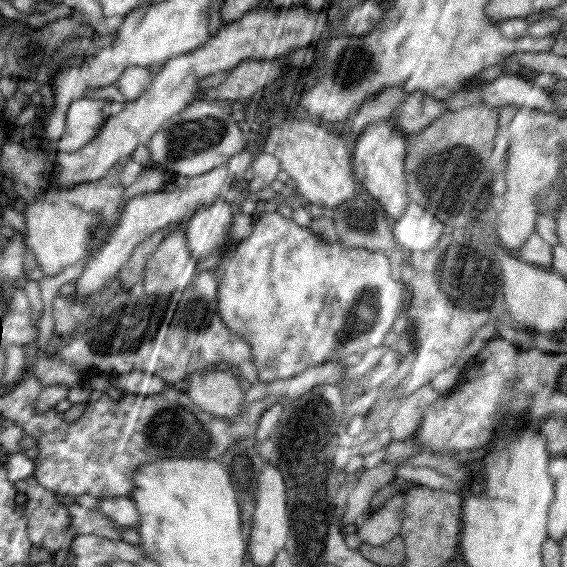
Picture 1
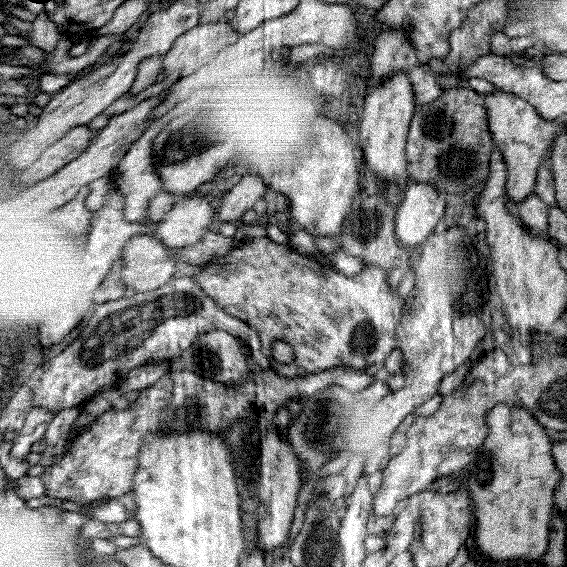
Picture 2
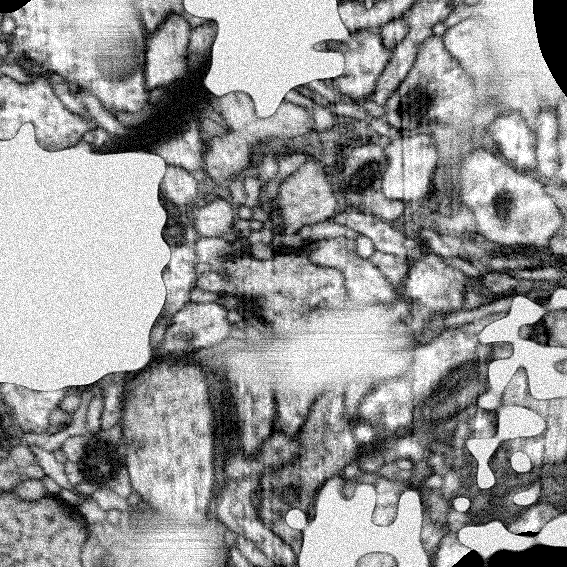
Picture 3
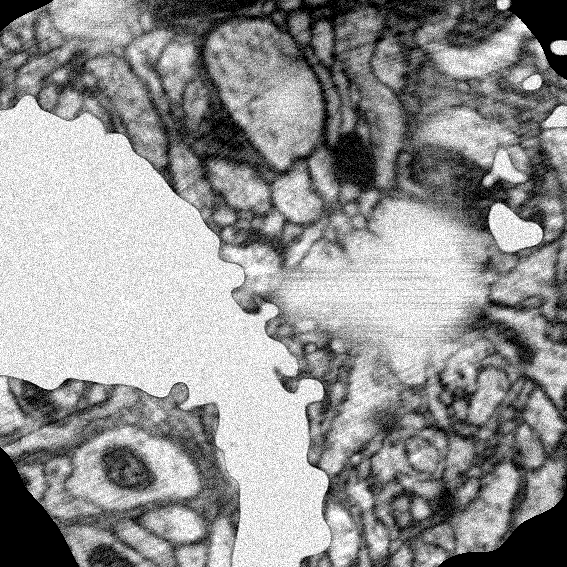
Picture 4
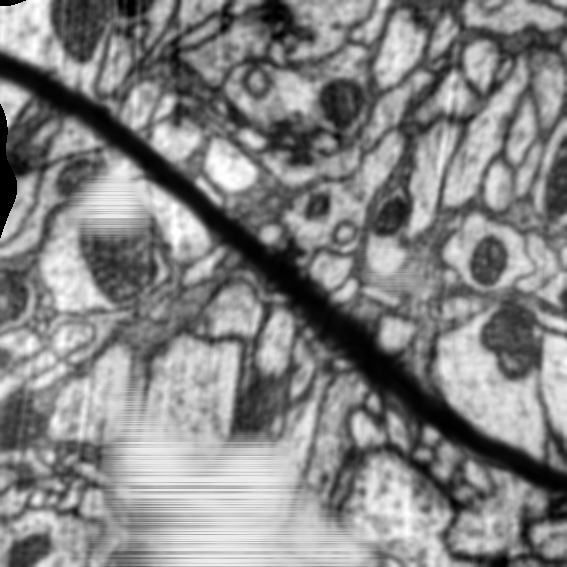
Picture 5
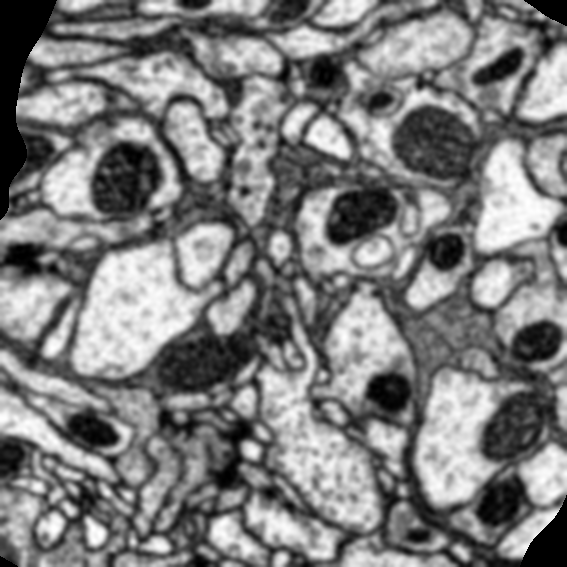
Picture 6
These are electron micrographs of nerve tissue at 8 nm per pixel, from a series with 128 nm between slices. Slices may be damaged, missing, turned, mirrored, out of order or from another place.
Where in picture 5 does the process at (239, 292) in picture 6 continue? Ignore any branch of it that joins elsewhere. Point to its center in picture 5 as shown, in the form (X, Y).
(274, 343)

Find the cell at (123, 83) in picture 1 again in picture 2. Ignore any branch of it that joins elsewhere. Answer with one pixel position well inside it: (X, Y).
(150, 70)

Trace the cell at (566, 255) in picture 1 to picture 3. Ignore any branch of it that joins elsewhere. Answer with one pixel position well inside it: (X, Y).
(548, 165)

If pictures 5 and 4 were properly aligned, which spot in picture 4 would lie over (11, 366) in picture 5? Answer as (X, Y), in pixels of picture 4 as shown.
(455, 31)

